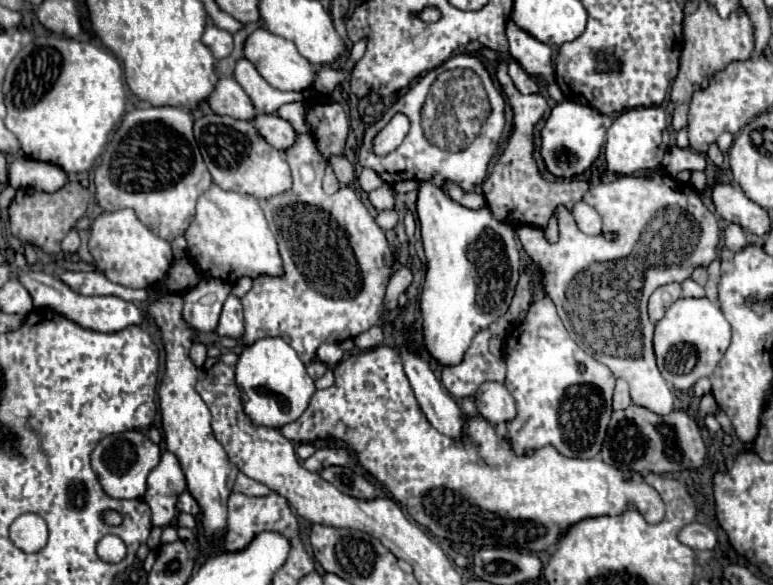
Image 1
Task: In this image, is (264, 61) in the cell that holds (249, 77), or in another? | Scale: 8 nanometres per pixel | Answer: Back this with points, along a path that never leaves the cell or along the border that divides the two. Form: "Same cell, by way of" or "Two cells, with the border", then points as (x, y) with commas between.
Two cells, with the border (244, 57), (248, 58), (255, 65), (259, 74), (273, 88), (283, 92), (304, 93)

